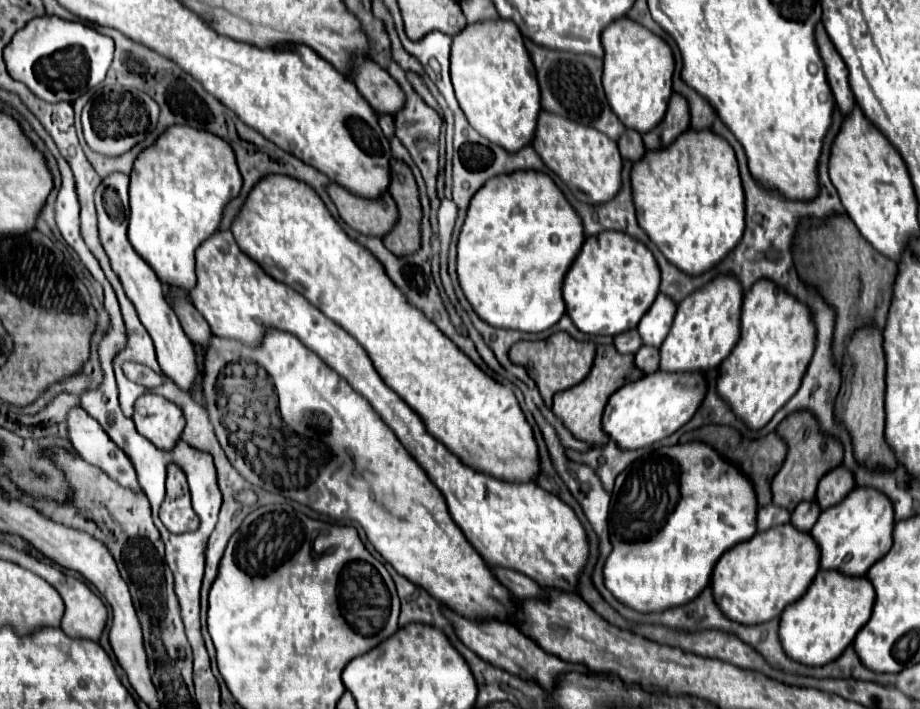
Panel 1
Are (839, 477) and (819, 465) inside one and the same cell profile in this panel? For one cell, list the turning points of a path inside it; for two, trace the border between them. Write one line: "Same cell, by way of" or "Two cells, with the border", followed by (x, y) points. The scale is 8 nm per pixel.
Two cells, with the border (815, 499), (818, 482), (828, 472), (831, 472), (839, 465), (843, 465)

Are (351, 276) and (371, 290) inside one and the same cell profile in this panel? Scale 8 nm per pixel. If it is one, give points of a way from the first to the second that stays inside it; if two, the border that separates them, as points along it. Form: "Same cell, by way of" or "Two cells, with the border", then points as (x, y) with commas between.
Same cell, by way of (355, 283)

